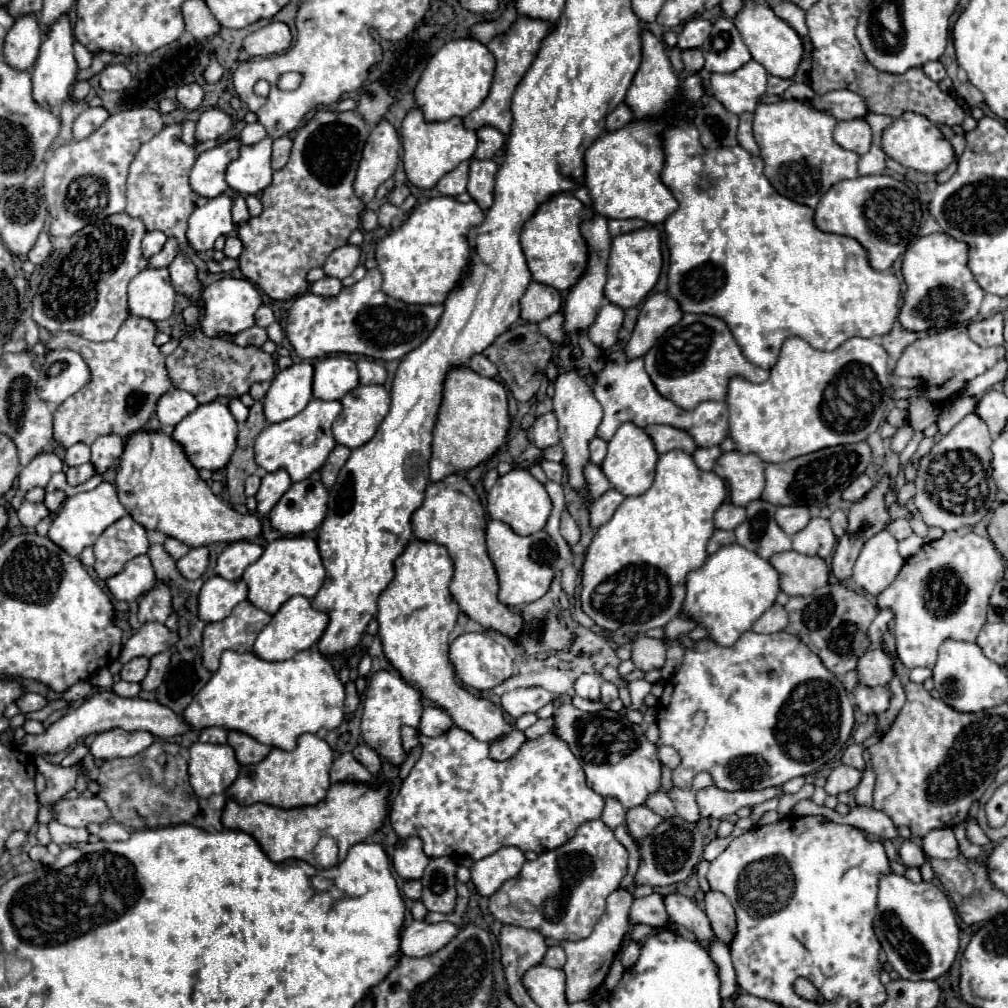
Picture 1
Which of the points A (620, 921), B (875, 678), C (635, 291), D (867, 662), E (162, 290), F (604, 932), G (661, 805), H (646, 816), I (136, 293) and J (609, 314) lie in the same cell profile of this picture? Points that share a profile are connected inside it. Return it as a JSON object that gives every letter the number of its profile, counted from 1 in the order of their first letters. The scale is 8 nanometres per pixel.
{"A":1,"B":2,"C":3,"D":2,"E":4,"F":1,"G":5,"H":6,"I":4,"J":7}

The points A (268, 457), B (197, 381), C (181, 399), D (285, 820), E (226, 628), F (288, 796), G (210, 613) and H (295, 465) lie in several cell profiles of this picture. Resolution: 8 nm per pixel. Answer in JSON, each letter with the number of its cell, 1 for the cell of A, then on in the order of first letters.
{"A":1,"B":2,"C":3,"D":4,"E":5,"F":6,"G":7,"H":1}

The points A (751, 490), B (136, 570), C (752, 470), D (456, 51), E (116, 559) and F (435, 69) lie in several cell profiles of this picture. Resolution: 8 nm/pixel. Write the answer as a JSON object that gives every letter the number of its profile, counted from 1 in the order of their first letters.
{"A":1,"B":2,"C":1,"D":3,"E":4,"F":3}

